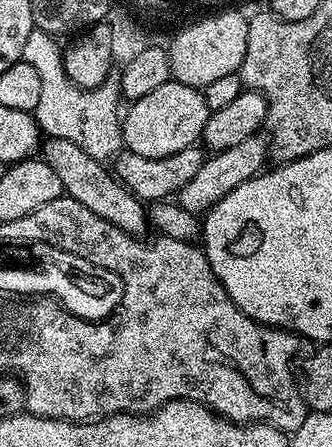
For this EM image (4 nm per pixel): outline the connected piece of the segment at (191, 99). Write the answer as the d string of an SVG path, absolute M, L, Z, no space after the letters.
M174 80L153 88L149 96L134 99L122 115L123 144L137 156L164 158L181 152L181 148L196 145L203 137L203 129L209 113L202 93L194 86L186 86Z

